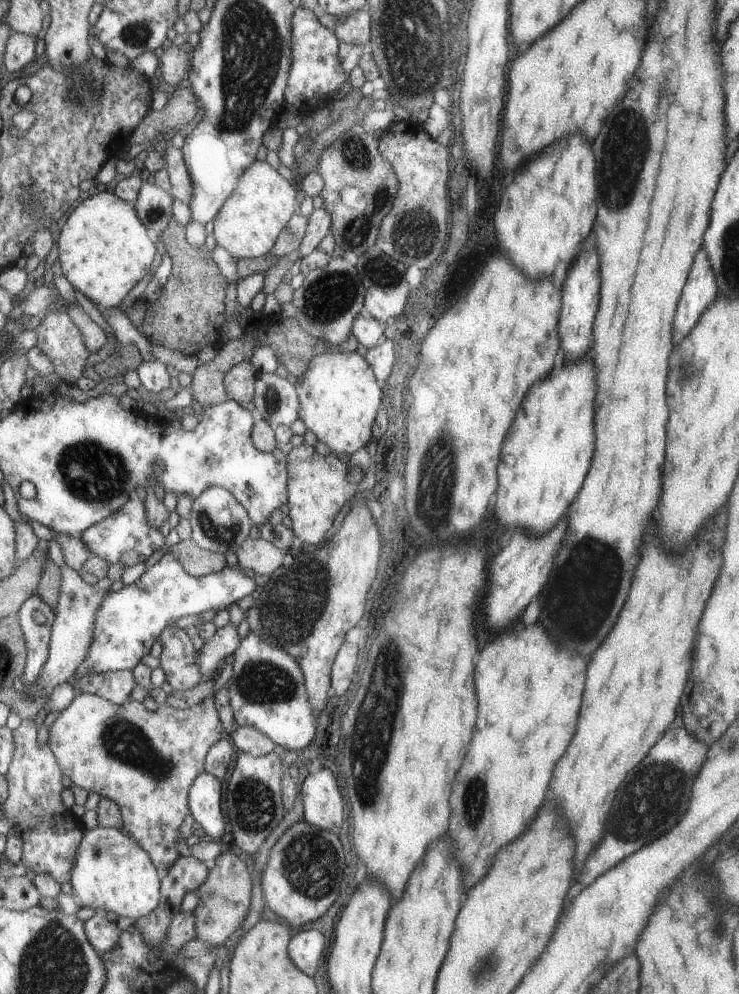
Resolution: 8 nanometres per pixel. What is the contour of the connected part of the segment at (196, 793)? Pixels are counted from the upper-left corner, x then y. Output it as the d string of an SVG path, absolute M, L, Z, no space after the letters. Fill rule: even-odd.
M203 771L189 792L189 808L195 821L202 825L206 835L214 841L226 833L226 816L222 812L222 782Z

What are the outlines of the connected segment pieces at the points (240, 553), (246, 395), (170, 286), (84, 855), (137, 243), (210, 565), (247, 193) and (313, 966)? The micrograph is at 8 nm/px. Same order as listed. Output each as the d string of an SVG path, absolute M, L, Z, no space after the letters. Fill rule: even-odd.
M248 538L235 551L239 566L249 569L255 574L271 575L282 566L283 550L278 550L274 544L264 538Z
M250 360L234 366L225 377L225 388L229 399L237 401L242 406L251 402L255 395L255 382L258 375L258 371Z
M171 219L169 226L157 238L164 244L173 261L173 268L160 297L149 304L142 326L136 328L152 345L163 346L185 354L198 354L203 347L214 345L220 338L224 322L224 276L212 262L210 250L189 244L183 225Z
M101 827L87 832L81 845L81 852L74 870L72 884L69 889L85 901L86 907L95 908L100 915L108 911L122 917L138 921L150 915L161 903L161 878L157 866L153 864L149 852L134 837L125 830Z
M98 188L74 210L63 228L59 237L58 268L74 288L90 298L99 308L119 307L126 294L148 273L156 256L155 242L148 238L148 230L144 226L144 222L137 216L134 202L124 201L116 192L106 192Z
M192 539L179 541L169 550L184 566L185 572L194 577L222 571L227 566L227 558L224 554L202 549Z
M266 161L252 163L242 174L233 195L215 217L213 235L236 260L258 258L270 253L296 210L296 190Z
M320 930L301 931L290 943L289 957L302 972L314 976L324 948L326 948L326 938Z

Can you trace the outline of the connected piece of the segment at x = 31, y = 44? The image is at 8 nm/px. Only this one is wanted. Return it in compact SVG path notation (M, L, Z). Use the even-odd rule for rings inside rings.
M14 33L7 45L5 55L6 68L11 73L28 73L42 61L36 58L36 35Z

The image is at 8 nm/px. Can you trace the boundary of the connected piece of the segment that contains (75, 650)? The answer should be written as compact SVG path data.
M66 564L62 568L63 583L61 584L61 598L57 612L57 623L54 624L53 640L51 643L51 658L46 664L41 680L34 685L34 689L24 691L23 694L29 696L52 696L52 694L63 683L70 681L90 657L95 643L97 630L97 619L103 602L109 596L110 591L102 590L97 585L88 584L82 578L81 572L74 570L72 566Z

